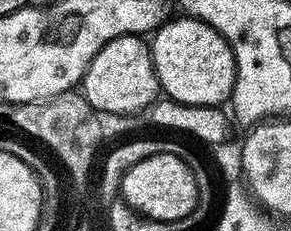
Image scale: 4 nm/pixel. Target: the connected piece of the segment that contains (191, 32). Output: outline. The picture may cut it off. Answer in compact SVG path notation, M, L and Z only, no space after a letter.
M188 16L178 17L178 22L166 21L160 30L156 31L151 42L153 63L157 69L157 78L161 89L170 99L189 106L220 107L230 101L233 85L237 82L237 61L233 49L227 44L225 37L206 22Z

